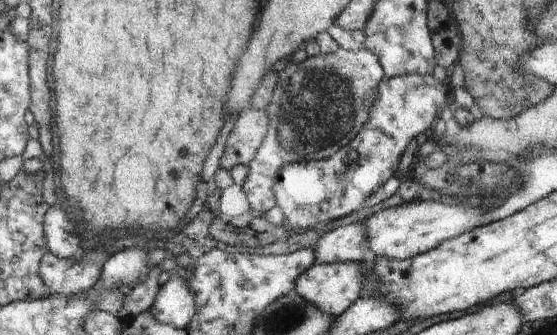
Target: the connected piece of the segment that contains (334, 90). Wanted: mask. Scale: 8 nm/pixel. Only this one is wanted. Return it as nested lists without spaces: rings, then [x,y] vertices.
[[[339,47],[331,54],[320,52],[318,55],[308,56],[303,65],[289,61],[284,71],[279,73],[279,82],[273,95],[274,102],[266,108],[269,114],[268,131],[248,165],[249,172],[241,187],[250,202],[252,212],[264,215],[277,205],[273,185],[279,169],[284,164],[326,159],[359,134],[368,119],[371,97],[376,93],[376,87],[384,76],[379,57],[366,50],[353,52]]]

